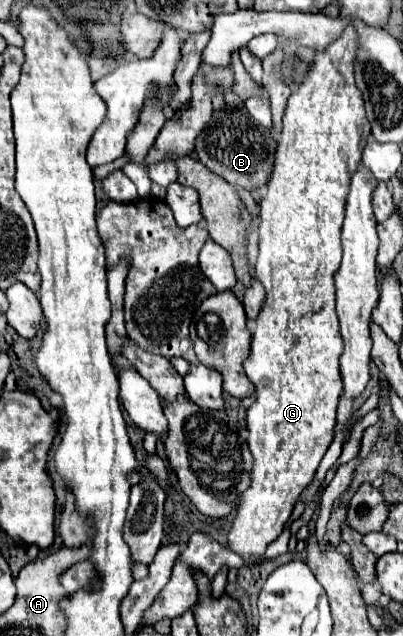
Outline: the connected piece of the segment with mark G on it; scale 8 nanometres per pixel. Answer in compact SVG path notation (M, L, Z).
M347 26L341 38L329 44L325 52L315 54L307 78L289 96L283 116L283 132L275 154L275 168L267 184L265 200L261 202L255 278L265 286L267 300L255 320L251 356L245 362L245 372L255 384L255 402L247 410L249 450L255 462L251 470L251 488L243 492L237 518L229 532L229 550L243 556L247 566L253 566L249 556L259 558L283 532L283 526L293 512L293 504L313 482L317 466L333 440L337 402L343 392L339 372L343 340L335 314L335 270L339 270L341 262L339 230L343 224L351 174L357 170L363 146L371 134L371 126L365 118L363 96L355 86L353 76L355 52L357 34L353 26Z

